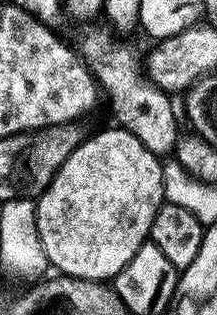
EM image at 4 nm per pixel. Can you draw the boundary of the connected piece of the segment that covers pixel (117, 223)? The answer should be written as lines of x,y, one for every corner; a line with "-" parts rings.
110,125
107,131
75,146
64,165
58,167
54,179
36,199
38,232
47,264
72,279
113,280
120,269
132,261
136,249
150,238
152,221
164,202
162,169
159,156
144,149
131,131
117,125

